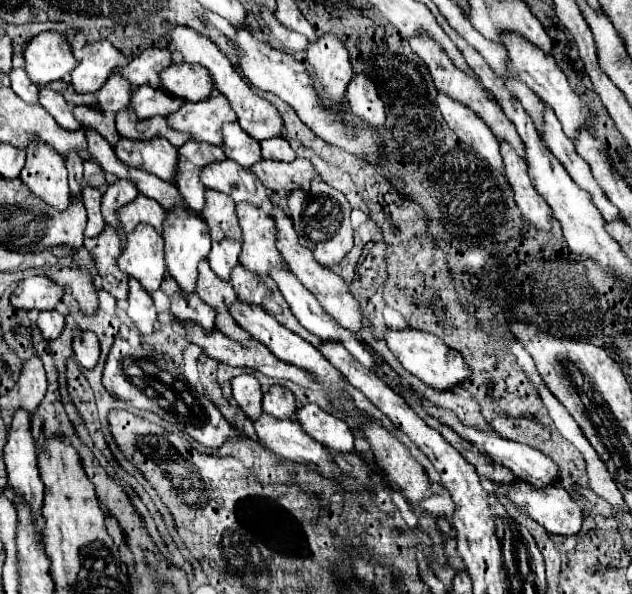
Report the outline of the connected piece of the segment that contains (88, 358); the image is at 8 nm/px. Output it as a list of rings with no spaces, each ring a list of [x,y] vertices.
[[[89,331],[77,333],[73,337],[73,353],[81,367],[93,369],[99,361],[99,341],[97,341],[95,333],[89,333]]]

